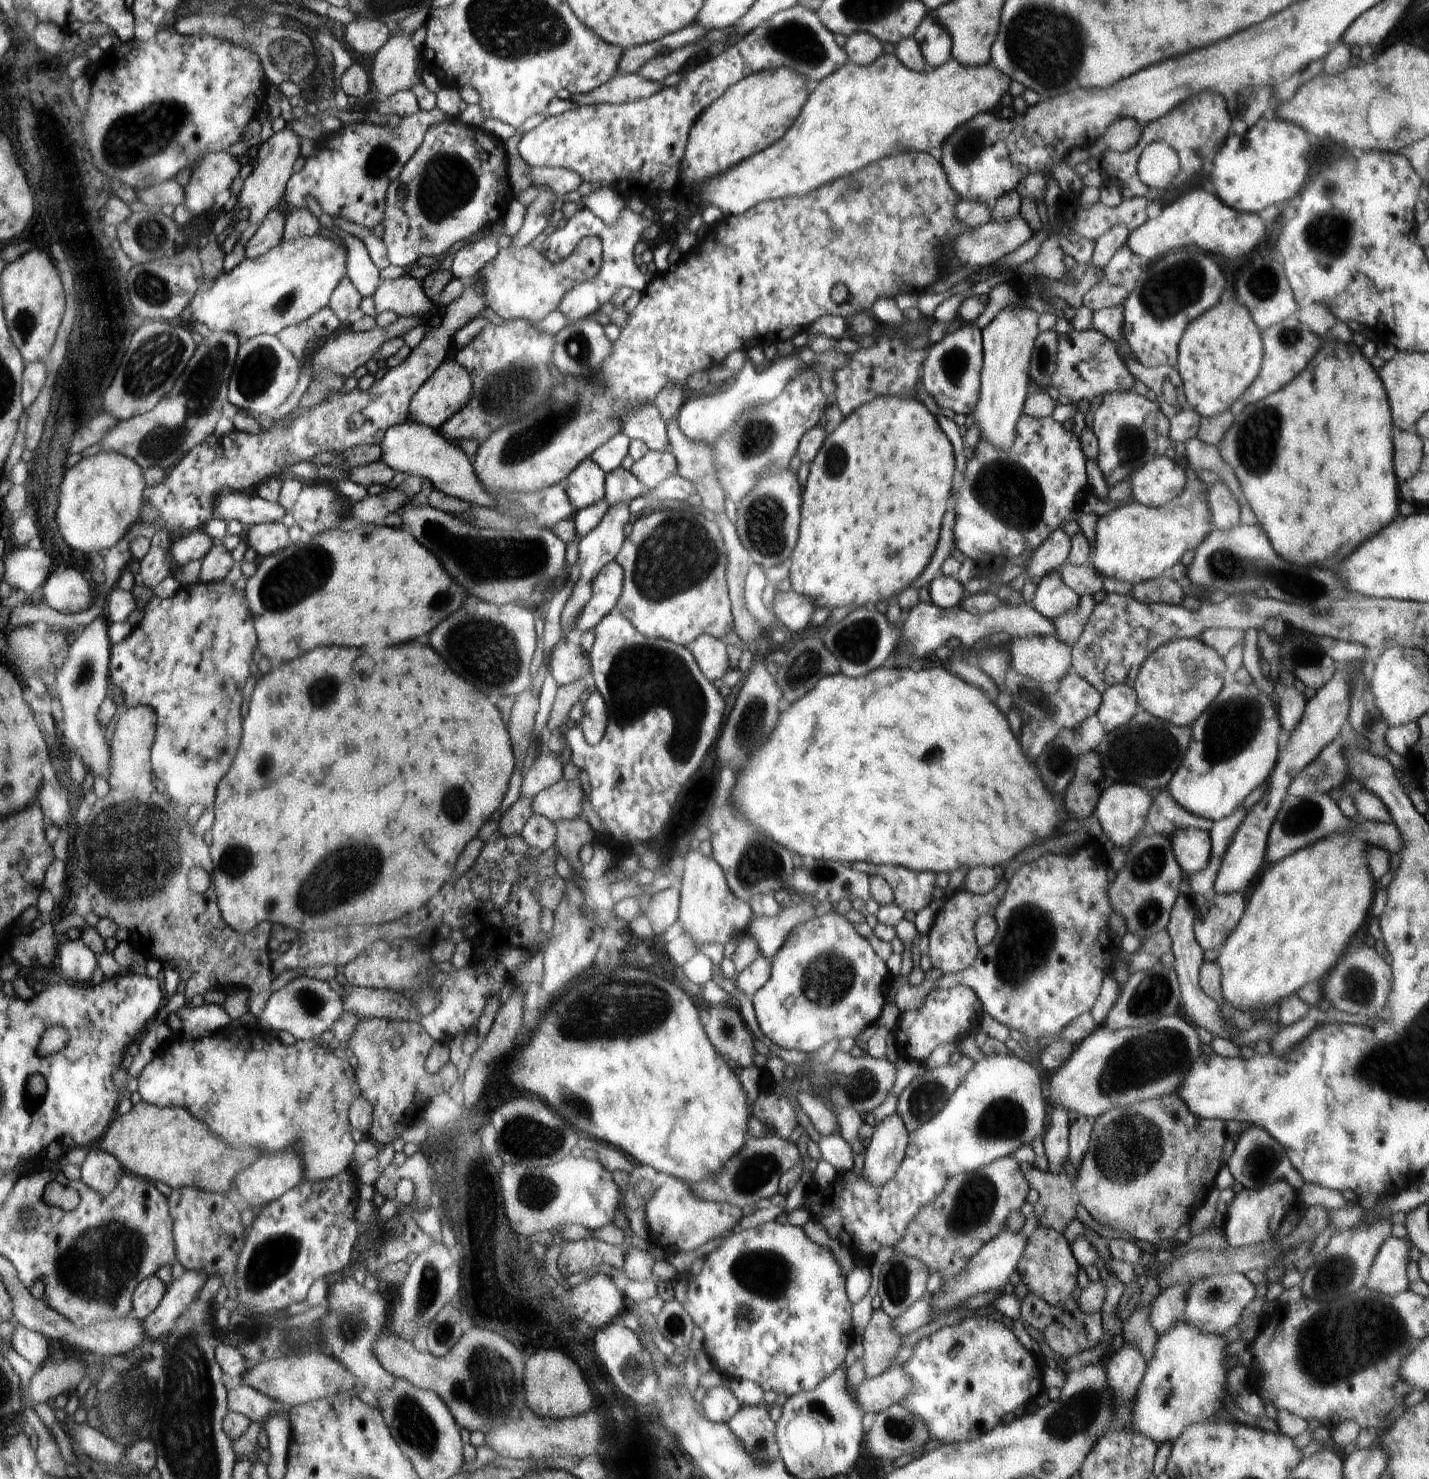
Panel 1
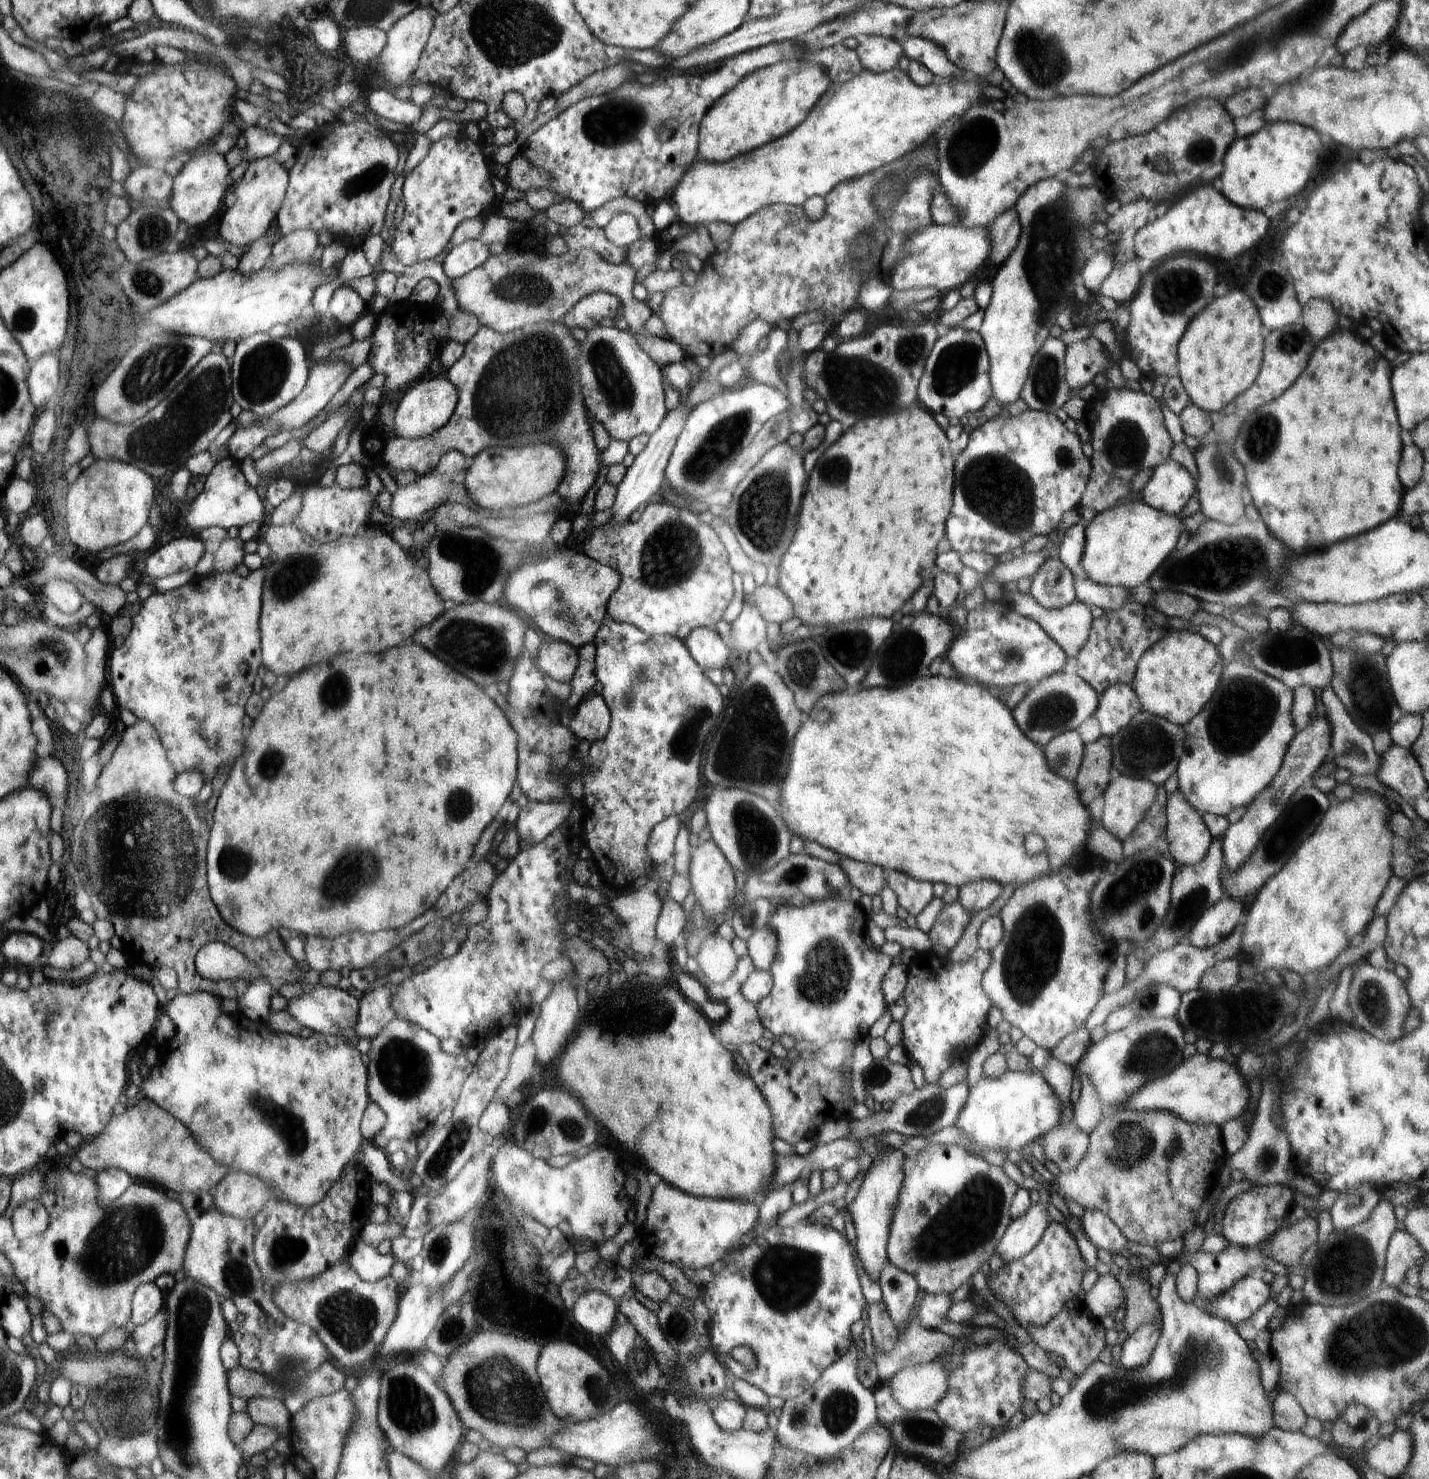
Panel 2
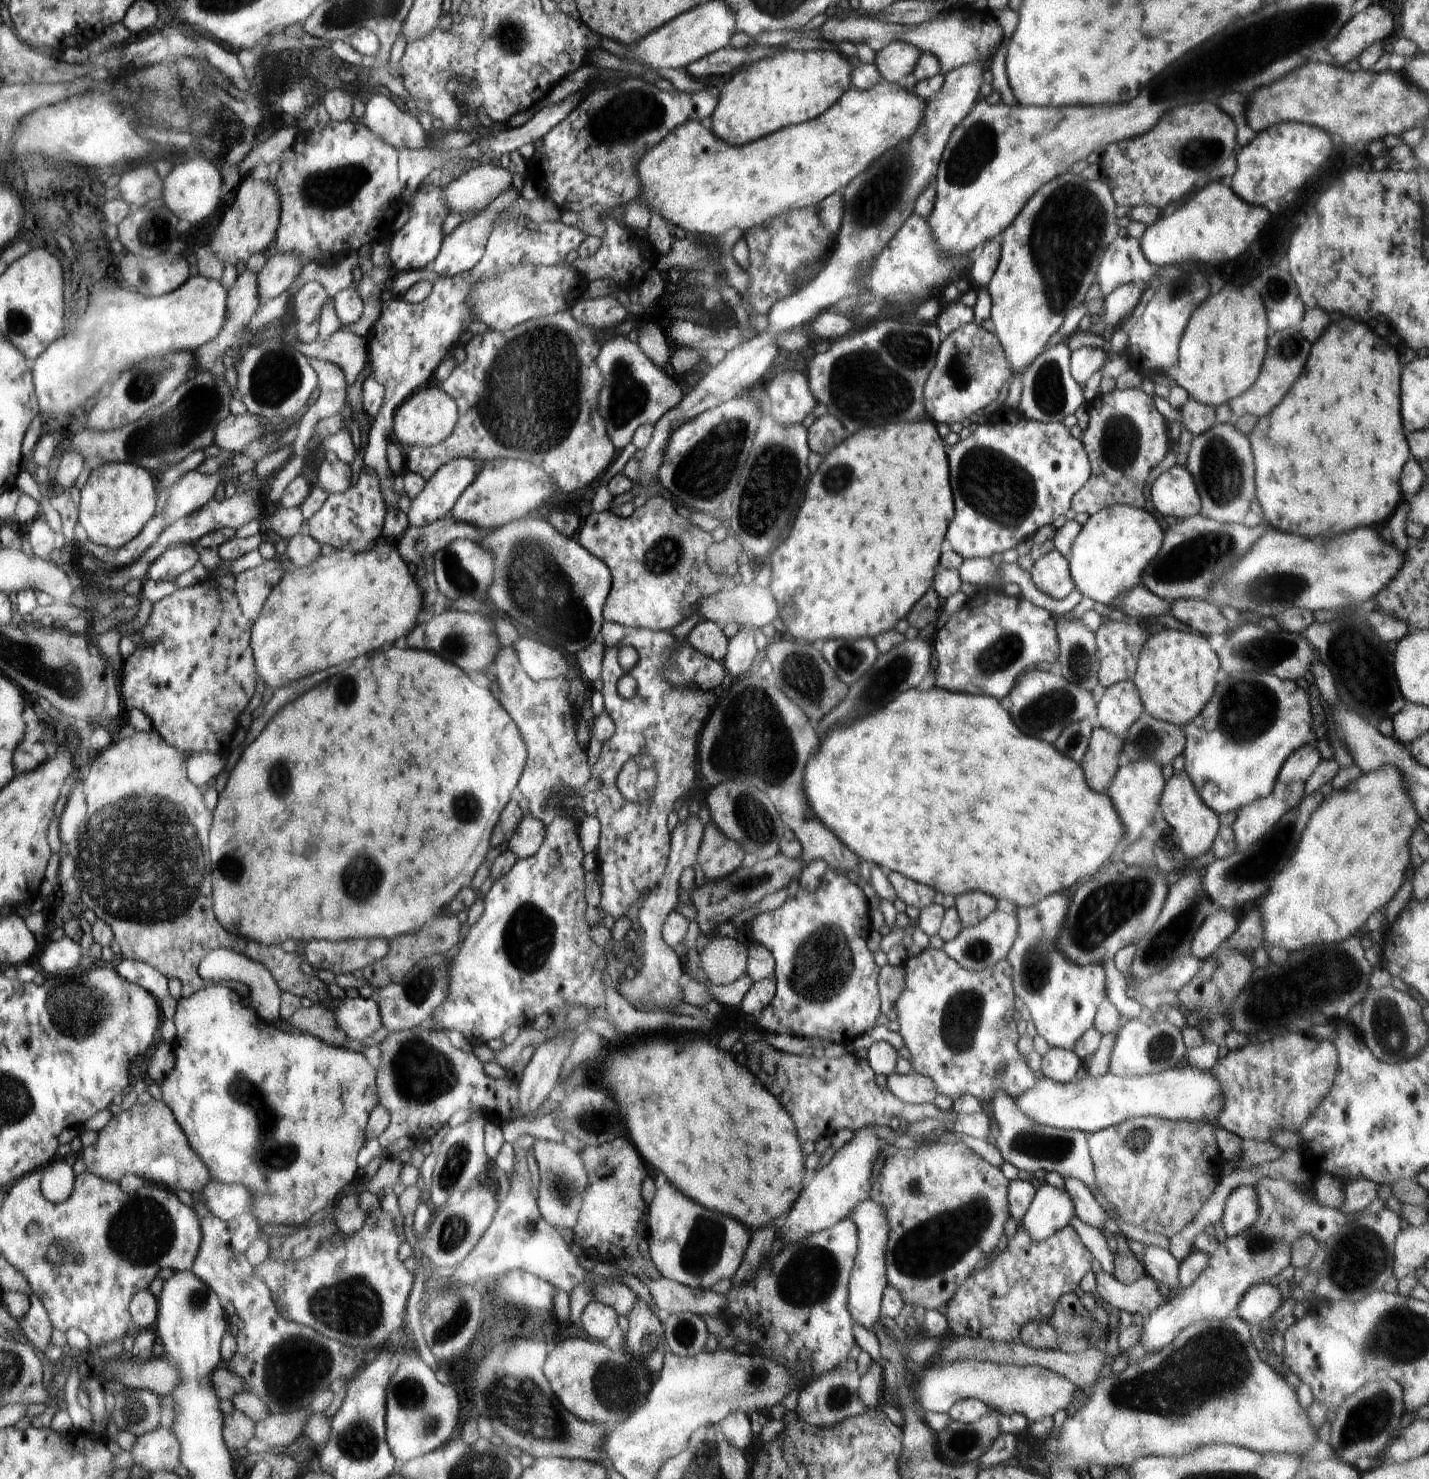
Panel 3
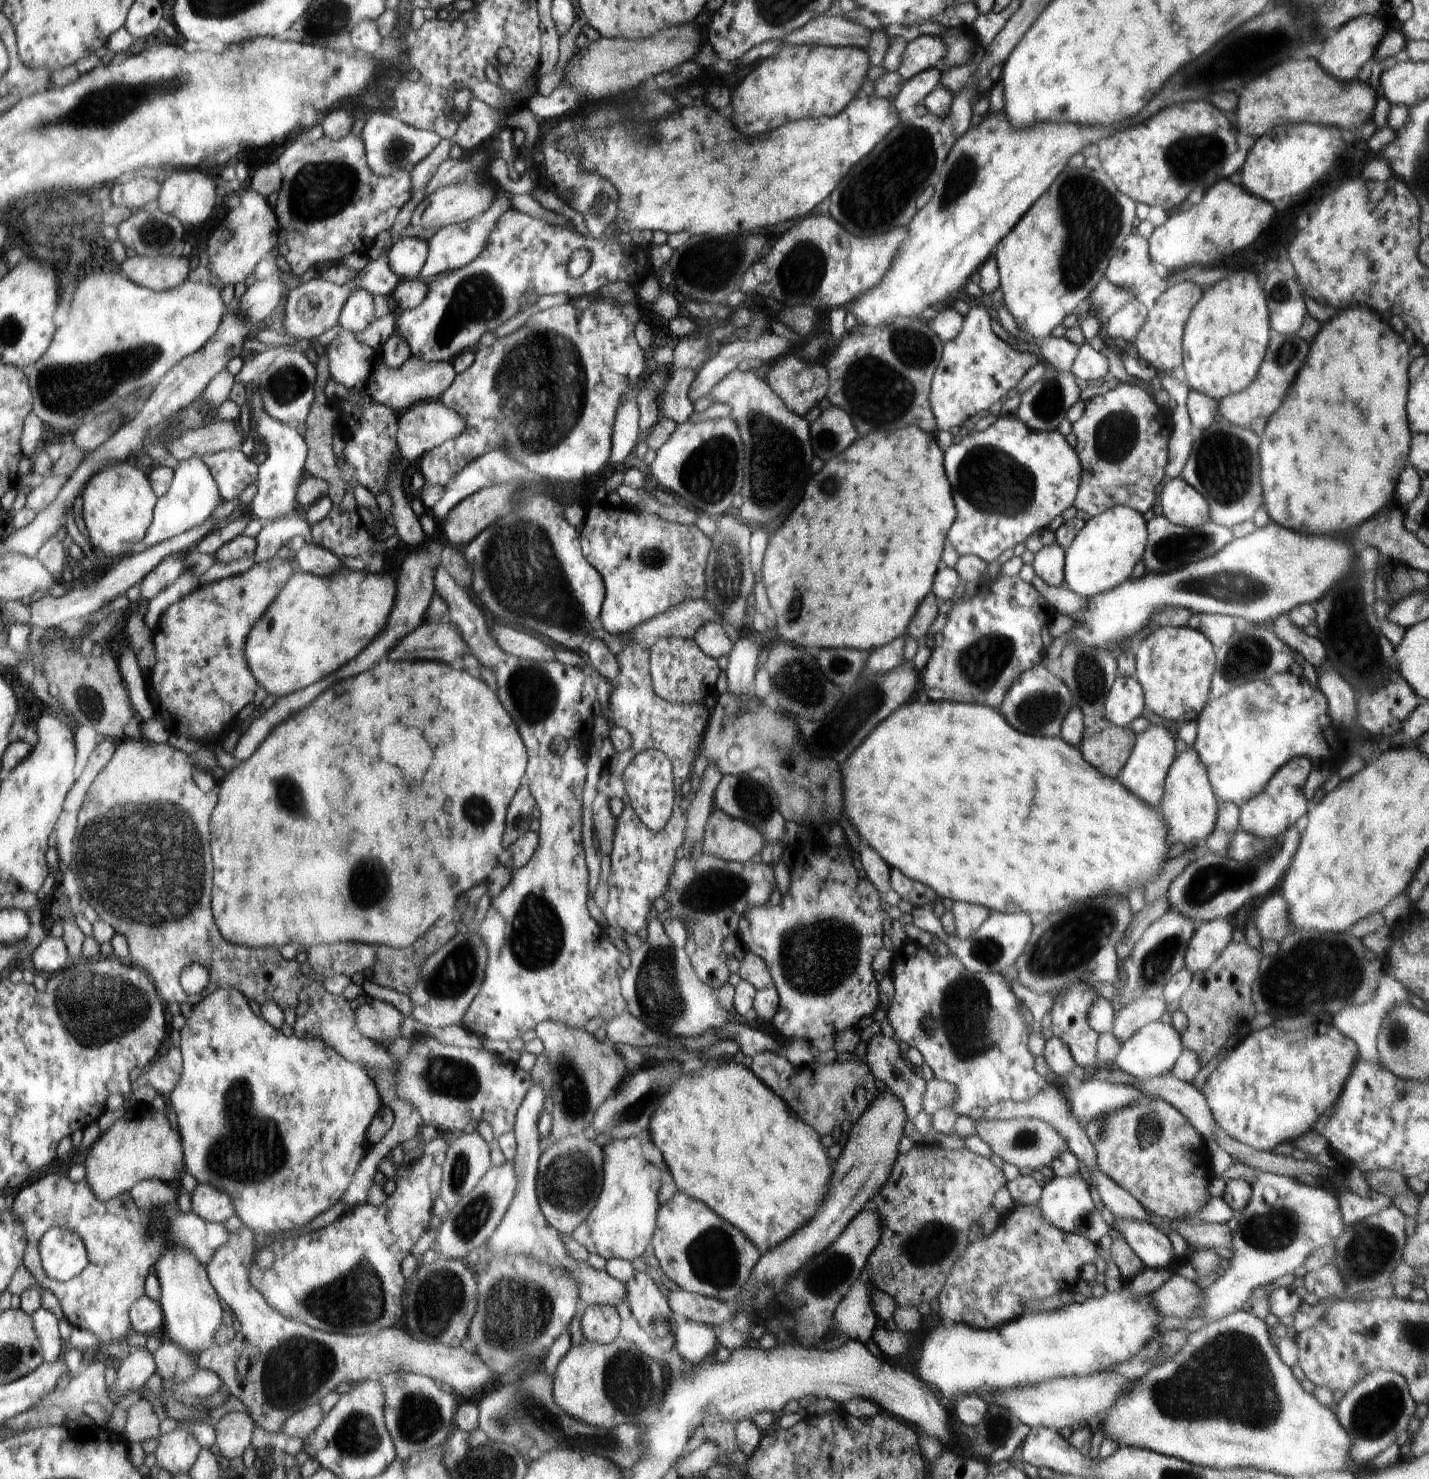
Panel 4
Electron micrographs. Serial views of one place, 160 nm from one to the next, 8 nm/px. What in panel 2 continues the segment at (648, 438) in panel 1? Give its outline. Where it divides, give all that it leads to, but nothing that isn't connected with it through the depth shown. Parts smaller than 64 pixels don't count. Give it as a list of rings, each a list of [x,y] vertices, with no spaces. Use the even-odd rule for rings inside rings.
[[[599,323],[586,329],[586,338],[579,342],[580,355],[576,358],[579,384],[588,411],[604,424],[611,438],[628,443],[636,436],[652,436],[667,416],[662,368],[636,344],[628,331],[620,331],[612,323]]]

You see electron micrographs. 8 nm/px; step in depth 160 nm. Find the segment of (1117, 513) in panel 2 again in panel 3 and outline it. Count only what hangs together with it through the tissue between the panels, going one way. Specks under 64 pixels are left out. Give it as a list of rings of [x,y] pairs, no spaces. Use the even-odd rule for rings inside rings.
[[[1116,505],[1092,515],[1072,546],[1068,563],[1072,581],[1087,601],[1109,605],[1123,593],[1141,584],[1144,568],[1156,558],[1164,530],[1145,509]]]

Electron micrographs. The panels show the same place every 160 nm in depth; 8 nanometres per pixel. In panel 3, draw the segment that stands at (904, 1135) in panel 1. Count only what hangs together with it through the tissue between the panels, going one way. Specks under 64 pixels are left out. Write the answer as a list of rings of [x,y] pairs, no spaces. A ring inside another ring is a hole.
[[[866,1198],[858,1206],[854,1206],[848,1219],[858,1230],[858,1252],[854,1258],[848,1290],[848,1312],[854,1318],[854,1322],[862,1325],[866,1330],[872,1331],[874,1324],[878,1324],[878,1320],[880,1320],[881,1300],[884,1290],[888,1286],[886,1248],[890,1224],[886,1220],[886,1212],[884,1212],[882,1204],[874,1202],[872,1198]]]

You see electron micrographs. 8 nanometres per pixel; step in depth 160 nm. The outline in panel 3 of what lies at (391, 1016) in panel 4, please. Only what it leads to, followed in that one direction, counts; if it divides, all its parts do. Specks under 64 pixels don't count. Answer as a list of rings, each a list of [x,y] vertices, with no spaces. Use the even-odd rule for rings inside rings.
[[[343,998],[336,1006],[336,1022],[350,1041],[367,1042],[382,1027],[380,1010],[375,998]]]

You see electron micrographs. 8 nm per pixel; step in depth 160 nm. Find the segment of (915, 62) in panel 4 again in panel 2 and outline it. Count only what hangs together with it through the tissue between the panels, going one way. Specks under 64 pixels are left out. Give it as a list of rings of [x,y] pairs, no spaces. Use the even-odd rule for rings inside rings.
[[[876,35],[861,39],[855,52],[863,69],[874,73],[888,72],[903,55],[898,41]]]

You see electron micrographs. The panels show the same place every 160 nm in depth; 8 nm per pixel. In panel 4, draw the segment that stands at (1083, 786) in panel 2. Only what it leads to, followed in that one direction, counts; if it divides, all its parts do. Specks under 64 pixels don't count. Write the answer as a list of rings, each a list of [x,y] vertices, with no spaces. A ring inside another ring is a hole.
[[[1103,717],[1085,728],[1080,753],[1098,774],[1118,779],[1136,740],[1137,736],[1130,727],[1114,726]]]

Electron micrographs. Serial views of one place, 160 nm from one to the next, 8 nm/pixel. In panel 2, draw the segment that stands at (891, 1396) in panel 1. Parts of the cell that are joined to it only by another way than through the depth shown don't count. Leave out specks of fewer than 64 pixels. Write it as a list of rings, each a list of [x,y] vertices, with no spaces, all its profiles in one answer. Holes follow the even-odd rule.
[[[928,1362],[917,1366],[902,1368],[897,1374],[892,1376],[888,1382],[882,1382],[887,1385],[891,1391],[892,1397],[902,1408],[913,1412],[914,1410],[933,1410],[936,1402],[946,1394],[946,1384],[948,1372],[942,1362]]]

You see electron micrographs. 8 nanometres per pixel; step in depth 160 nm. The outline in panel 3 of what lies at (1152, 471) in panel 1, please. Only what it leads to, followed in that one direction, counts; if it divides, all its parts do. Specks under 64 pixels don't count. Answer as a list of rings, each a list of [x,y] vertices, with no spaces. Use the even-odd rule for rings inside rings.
[[[1172,466],[1151,485],[1152,504],[1164,516],[1177,519],[1200,514],[1201,502],[1188,468]]]

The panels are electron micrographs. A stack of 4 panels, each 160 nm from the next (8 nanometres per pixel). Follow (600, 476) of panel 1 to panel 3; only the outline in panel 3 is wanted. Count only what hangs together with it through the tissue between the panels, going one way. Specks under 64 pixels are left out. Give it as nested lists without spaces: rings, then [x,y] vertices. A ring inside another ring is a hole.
[[[564,309],[528,319],[504,333],[488,330],[475,334],[464,346],[464,362],[439,384],[458,404],[459,423],[454,433],[439,445],[408,446],[403,449],[406,471],[414,472],[428,481],[456,458],[485,462],[500,457],[534,462],[536,466],[542,466],[550,472],[555,488],[559,487],[568,493],[576,492],[588,486],[592,480],[600,479],[606,466],[610,467],[614,454],[618,454],[607,435],[603,416],[599,414],[600,390],[606,381],[596,366],[600,350],[603,349],[602,344],[596,342],[596,335],[600,331],[576,322],[571,309]]]

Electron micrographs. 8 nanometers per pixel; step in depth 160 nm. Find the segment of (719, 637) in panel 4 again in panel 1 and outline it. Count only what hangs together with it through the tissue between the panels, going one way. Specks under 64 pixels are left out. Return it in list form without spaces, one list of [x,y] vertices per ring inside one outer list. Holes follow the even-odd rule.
[[[704,634],[697,637],[688,648],[691,652],[694,652],[694,658],[698,660],[703,674],[712,681],[720,683],[722,676],[726,674],[726,668],[728,668],[728,648],[726,648],[726,644],[718,638]]]

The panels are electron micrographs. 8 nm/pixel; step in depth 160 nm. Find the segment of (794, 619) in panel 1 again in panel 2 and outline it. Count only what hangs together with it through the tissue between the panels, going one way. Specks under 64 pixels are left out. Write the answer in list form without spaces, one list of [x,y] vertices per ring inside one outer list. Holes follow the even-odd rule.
[[[757,586],[756,590],[748,596],[744,595],[744,602],[756,604],[760,614],[764,616],[766,623],[781,625],[794,617],[794,608],[790,598],[780,590],[772,586]]]

